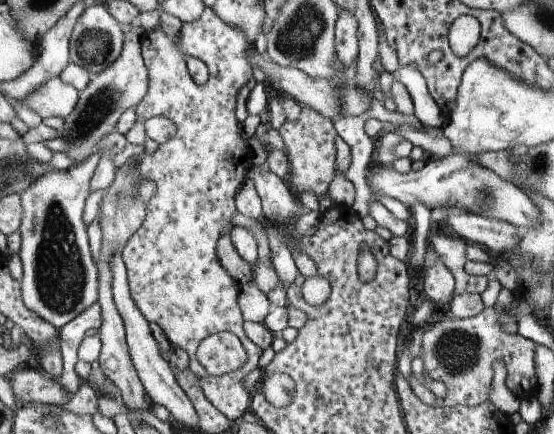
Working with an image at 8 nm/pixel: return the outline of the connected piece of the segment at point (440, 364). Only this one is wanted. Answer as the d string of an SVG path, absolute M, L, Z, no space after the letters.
M492 305L483 308L479 315L467 319L453 319L445 313L445 317L429 326L423 334L421 360L427 376L434 381L445 384L447 406L461 404L475 407L488 399L493 372L491 366L495 360L503 362L507 370L504 379L505 388L517 398L527 399L535 394L538 387L536 376L536 344L531 340L515 334L507 334L501 330L499 314L503 308Z

